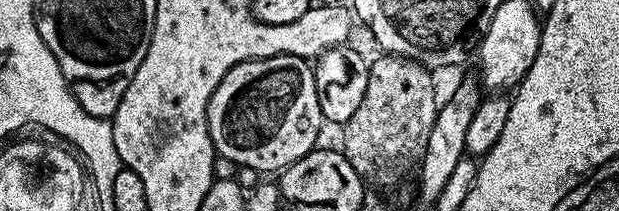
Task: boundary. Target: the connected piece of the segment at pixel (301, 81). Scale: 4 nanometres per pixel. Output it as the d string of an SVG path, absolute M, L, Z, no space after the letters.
M273 55L242 61L221 79L207 105L207 126L216 154L227 156L238 166L255 168L259 175L278 174L320 144L324 127L321 103L317 103L317 83L312 62L297 55Z

